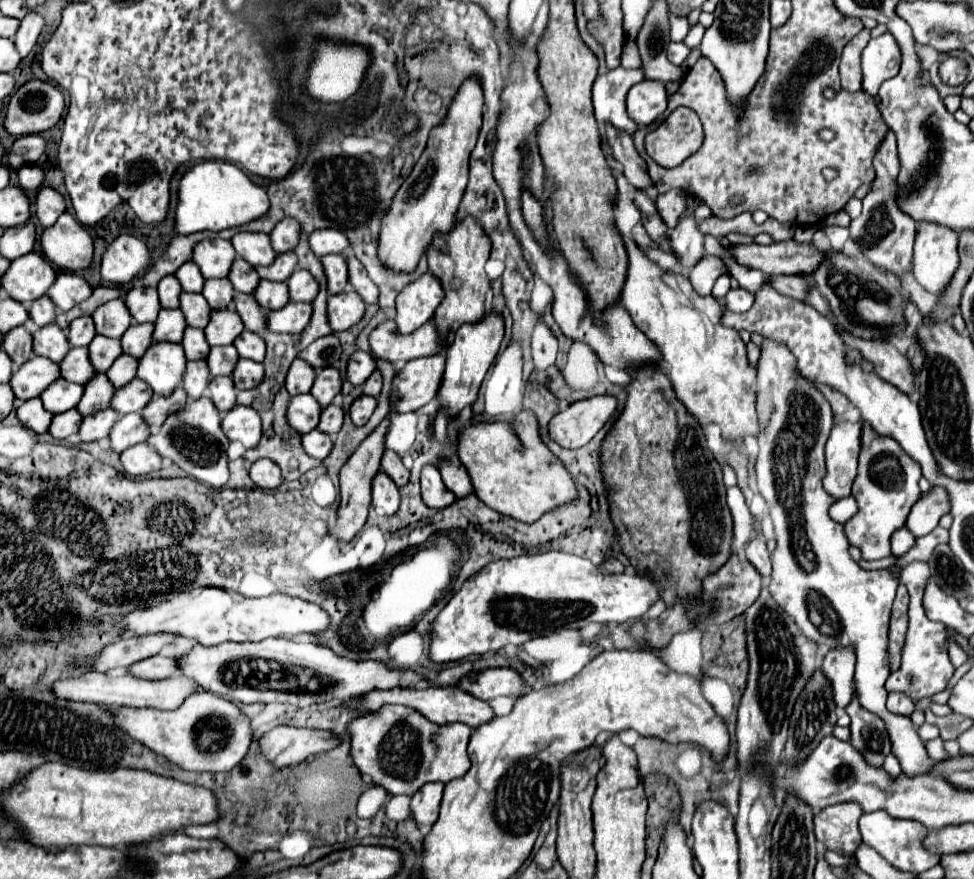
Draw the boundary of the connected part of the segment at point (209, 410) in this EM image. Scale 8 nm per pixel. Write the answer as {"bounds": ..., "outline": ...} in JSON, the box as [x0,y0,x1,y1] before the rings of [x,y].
{"bounds":[148,395,228,489],"outline":[[[202,395],[200,399],[188,403],[182,411],[170,415],[166,419],[166,423],[156,433],[150,435],[148,445],[152,449],[156,449],[162,457],[172,459],[190,477],[194,477],[214,489],[220,489],[228,481],[228,457],[226,457],[228,437],[224,435],[220,421],[222,421],[222,417],[220,417],[218,409],[214,407],[214,403],[210,401],[210,397]]]}

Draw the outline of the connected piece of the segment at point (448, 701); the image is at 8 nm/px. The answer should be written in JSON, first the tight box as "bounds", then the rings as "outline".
{"bounds":[348,687,496,729],"outline":[[[426,687],[426,689],[388,689],[388,691],[372,691],[366,695],[366,701],[362,705],[354,705],[354,703],[348,703],[350,707],[358,709],[360,713],[372,713],[372,711],[378,711],[382,705],[388,705],[388,703],[400,703],[400,705],[408,705],[408,707],[416,707],[424,717],[428,717],[430,721],[438,723],[438,725],[448,725],[448,723],[466,723],[470,725],[472,729],[484,725],[484,723],[490,723],[496,713],[492,709],[492,705],[488,701],[482,701],[482,699],[476,699],[474,695],[462,691],[460,687]]]}

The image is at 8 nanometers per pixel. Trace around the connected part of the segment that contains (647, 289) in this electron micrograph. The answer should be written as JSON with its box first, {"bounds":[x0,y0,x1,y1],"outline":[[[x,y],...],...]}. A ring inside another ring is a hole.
{"bounds":[620,239,758,441],"outline":[[[624,239],[628,251],[628,271],[626,281],[620,293],[622,305],[630,311],[632,321],[642,333],[646,333],[660,349],[662,359],[668,363],[670,381],[674,383],[676,397],[686,405],[686,409],[702,423],[718,423],[722,429],[722,437],[730,441],[740,441],[748,435],[758,435],[758,415],[756,415],[756,393],[752,383],[756,379],[756,371],[748,365],[746,345],[740,339],[736,329],[722,325],[722,305],[714,297],[702,297],[694,293],[690,279],[680,273],[662,271],[654,261],[650,261],[642,249],[632,241]],[[698,331],[714,331],[712,337],[700,335]]]}

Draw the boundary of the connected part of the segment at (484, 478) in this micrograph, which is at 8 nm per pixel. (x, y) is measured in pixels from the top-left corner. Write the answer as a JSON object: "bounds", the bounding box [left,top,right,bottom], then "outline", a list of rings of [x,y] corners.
{"bounds":[458,409,576,523],"outline":[[[522,409],[512,421],[512,427],[496,421],[474,423],[458,431],[458,459],[466,467],[480,501],[498,513],[524,523],[538,521],[544,513],[572,501],[576,495],[570,473],[542,443],[538,419],[530,409]]]}

